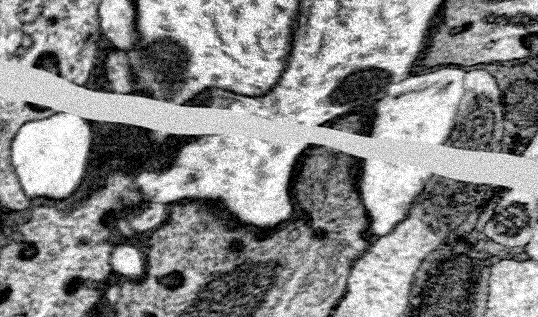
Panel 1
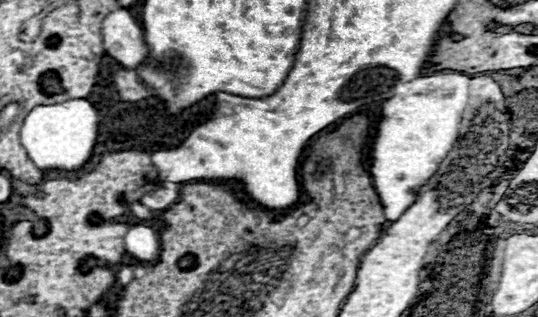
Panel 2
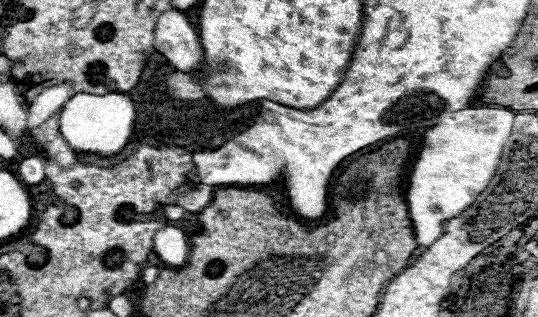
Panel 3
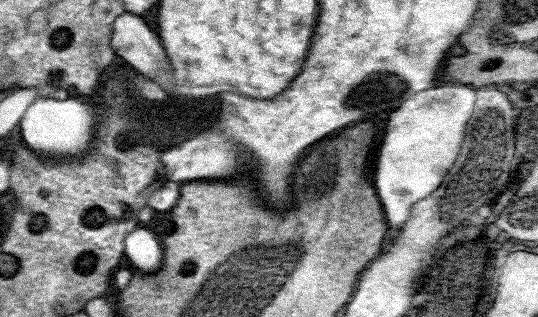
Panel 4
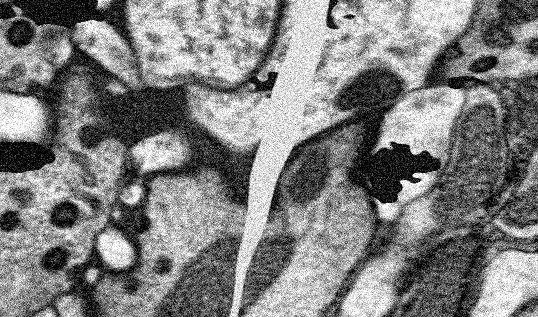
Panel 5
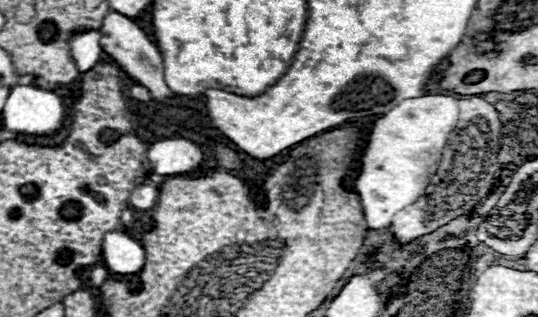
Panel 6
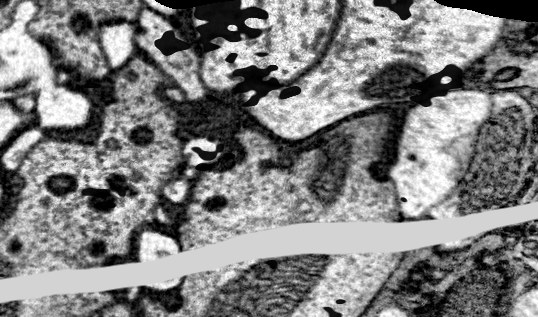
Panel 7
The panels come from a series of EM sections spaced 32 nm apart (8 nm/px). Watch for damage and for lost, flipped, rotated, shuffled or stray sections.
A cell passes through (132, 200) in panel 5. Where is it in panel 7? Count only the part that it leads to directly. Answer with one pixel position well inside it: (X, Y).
(177, 191)

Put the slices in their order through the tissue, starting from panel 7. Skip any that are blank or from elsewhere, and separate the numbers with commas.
7, 6, 5, 4, 3, 2, 1

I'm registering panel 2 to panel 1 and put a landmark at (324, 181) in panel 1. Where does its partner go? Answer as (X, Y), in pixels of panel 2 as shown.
(335, 166)

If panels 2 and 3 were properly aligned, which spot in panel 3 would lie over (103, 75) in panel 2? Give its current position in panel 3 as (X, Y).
(151, 71)

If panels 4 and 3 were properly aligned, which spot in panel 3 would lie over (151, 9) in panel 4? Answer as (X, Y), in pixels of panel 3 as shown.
(195, 9)

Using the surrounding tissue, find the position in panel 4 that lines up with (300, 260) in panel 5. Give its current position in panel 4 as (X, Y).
(313, 260)

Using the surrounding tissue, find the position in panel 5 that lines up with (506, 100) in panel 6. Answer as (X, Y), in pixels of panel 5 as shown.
(512, 84)

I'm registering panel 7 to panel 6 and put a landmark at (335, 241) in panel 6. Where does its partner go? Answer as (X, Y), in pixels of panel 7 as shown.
(372, 261)

